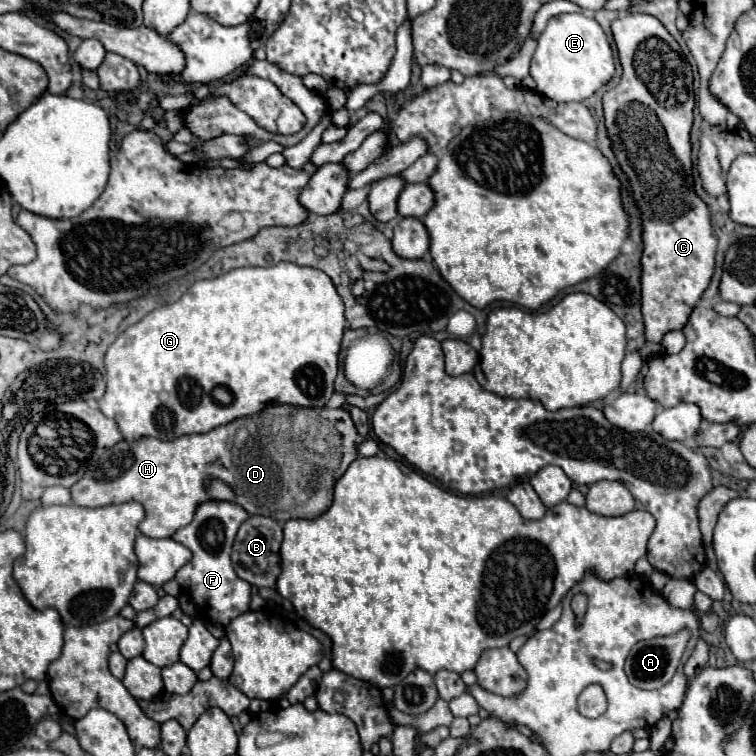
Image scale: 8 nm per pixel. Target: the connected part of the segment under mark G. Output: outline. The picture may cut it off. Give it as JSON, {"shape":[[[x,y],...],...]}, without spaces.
{"shape":[[[278,263],[272,267],[240,267],[232,269],[216,279],[196,281],[186,295],[174,295],[158,309],[148,311],[136,323],[132,323],[110,347],[104,357],[106,365],[106,393],[98,401],[100,411],[114,419],[126,441],[138,441],[142,437],[156,437],[160,441],[174,441],[190,433],[208,433],[224,423],[230,423],[238,417],[252,415],[260,411],[266,403],[288,403],[298,407],[324,407],[334,393],[334,377],[338,371],[338,351],[344,333],[344,303],[336,293],[330,277],[312,267],[300,267],[294,263]]]}

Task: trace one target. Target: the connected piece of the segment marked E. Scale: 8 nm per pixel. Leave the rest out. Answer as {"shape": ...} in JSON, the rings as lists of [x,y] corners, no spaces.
{"shape":[[[584,13],[552,17],[538,39],[530,65],[530,75],[538,85],[536,91],[560,103],[588,99],[614,77],[614,71],[614,55],[602,27]]]}

